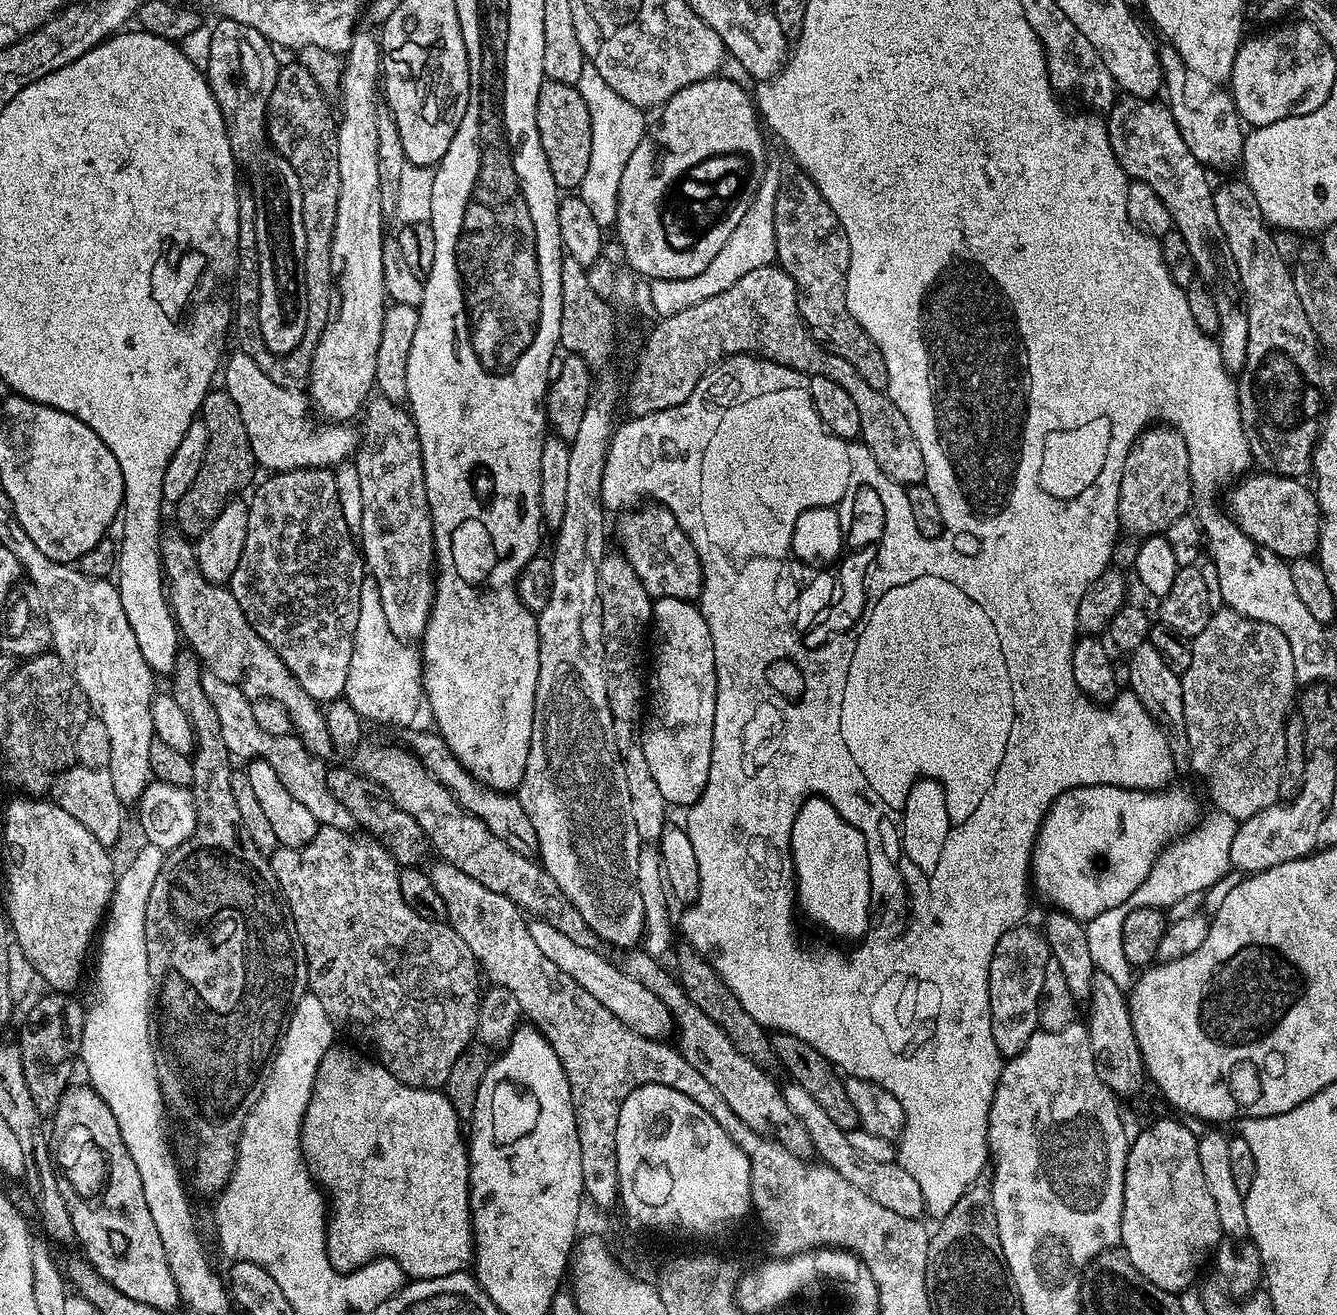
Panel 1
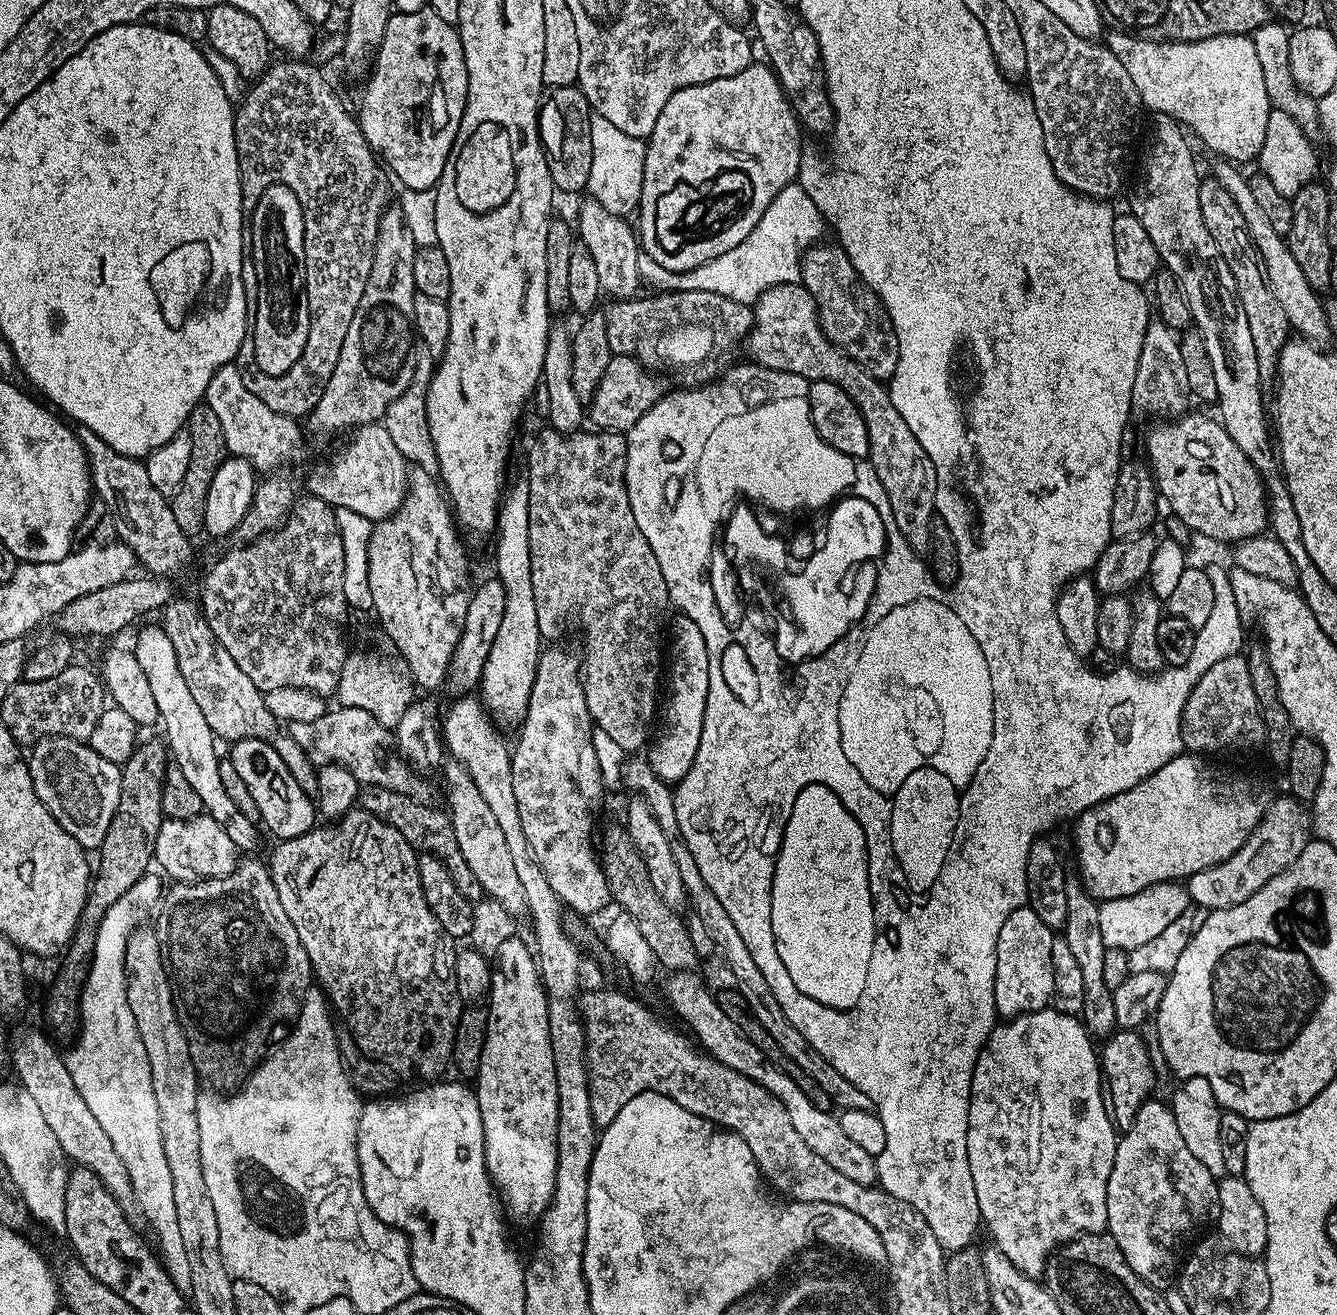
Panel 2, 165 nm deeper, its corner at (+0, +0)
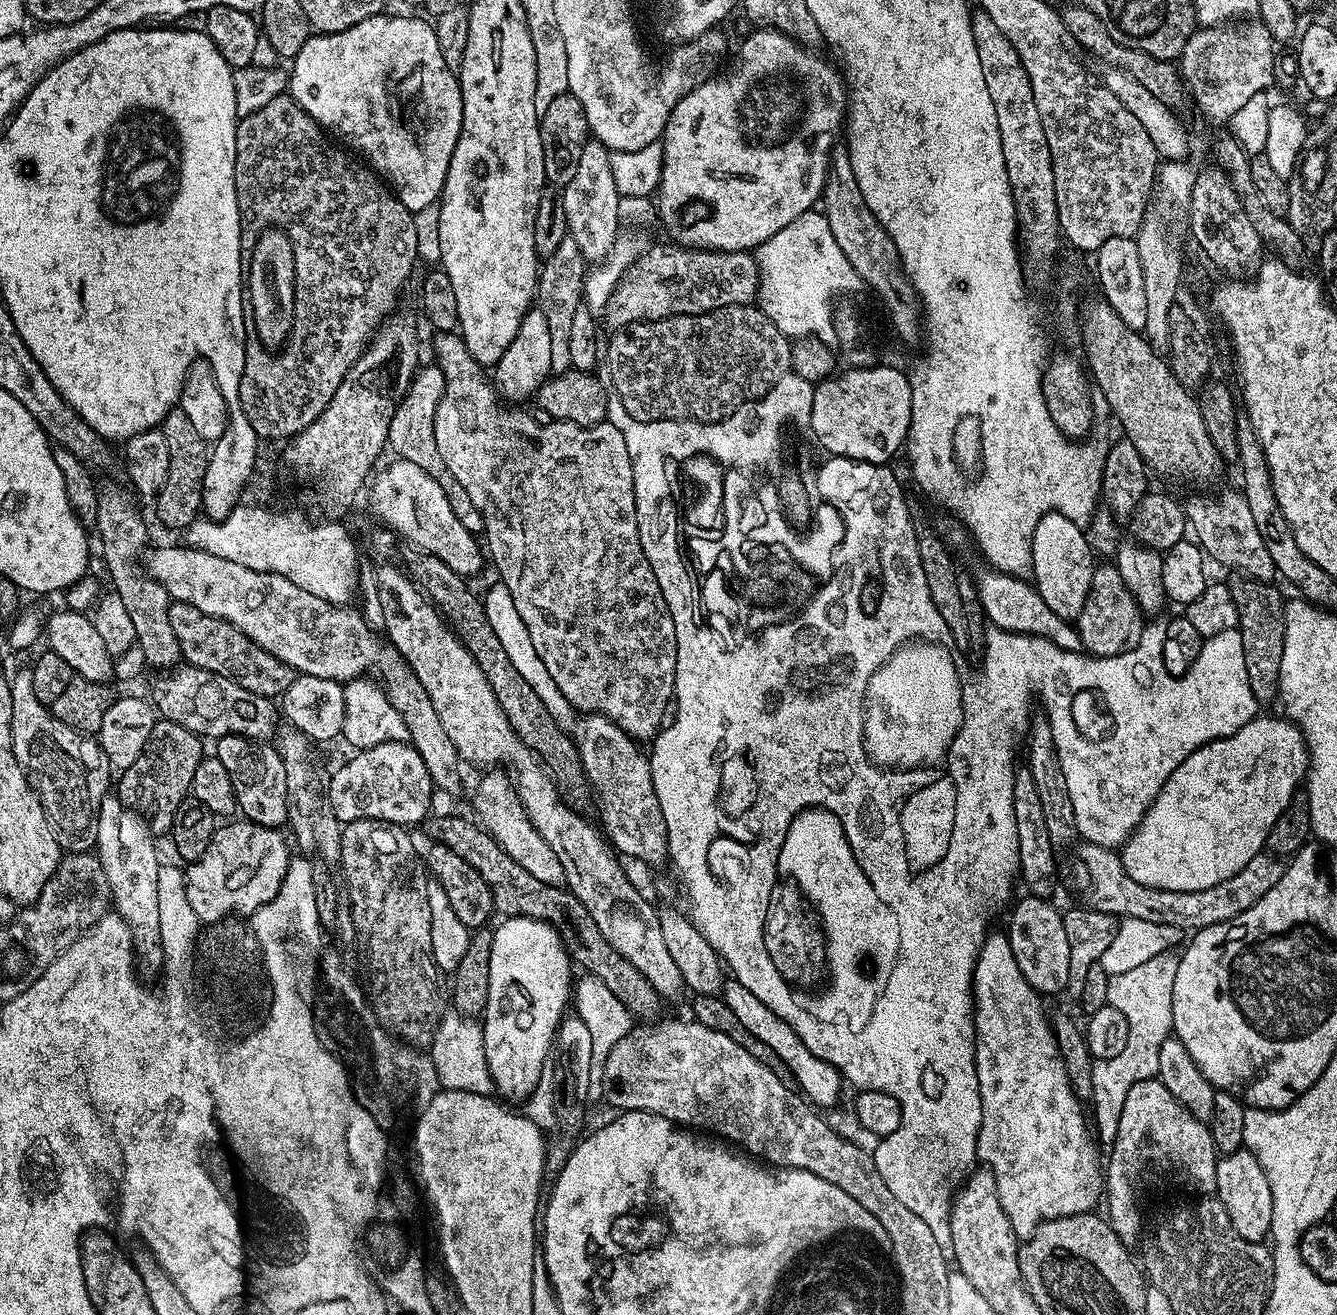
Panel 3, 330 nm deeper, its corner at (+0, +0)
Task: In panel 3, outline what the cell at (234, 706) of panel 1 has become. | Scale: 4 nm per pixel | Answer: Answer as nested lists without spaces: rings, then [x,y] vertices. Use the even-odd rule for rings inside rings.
[[[116,484],[99,485],[94,531],[100,535],[100,540],[104,543],[104,564],[112,575],[111,587],[122,598],[123,605],[134,622],[136,644],[152,668],[154,666],[162,668],[160,670],[168,670],[179,665],[182,660],[178,638],[174,638],[174,630],[168,617],[170,599],[162,585],[145,572],[142,557],[150,544],[148,524],[132,501],[133,493],[125,488],[119,488]]]

